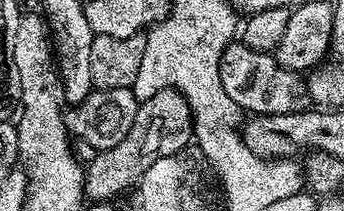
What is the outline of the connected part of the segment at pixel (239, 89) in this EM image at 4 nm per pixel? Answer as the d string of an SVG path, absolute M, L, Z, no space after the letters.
M241 41L231 42L222 56L221 82L238 108L250 115L302 113L312 105L309 84L297 70L282 67L273 54L256 52Z

